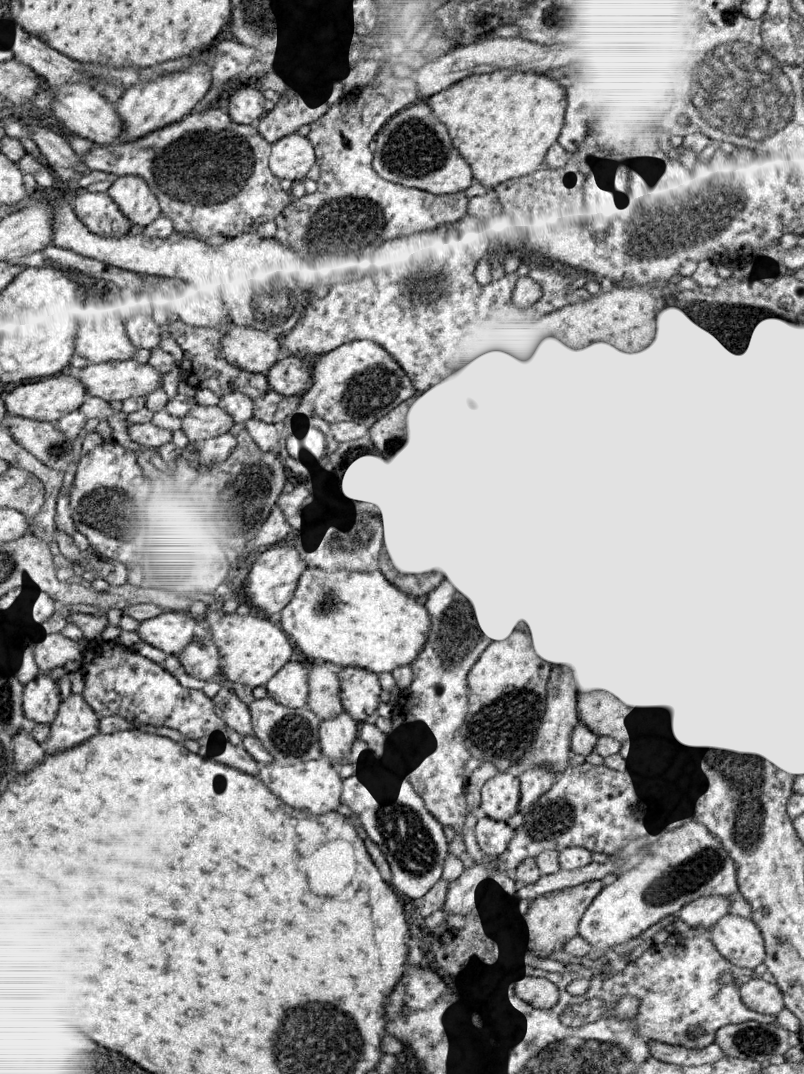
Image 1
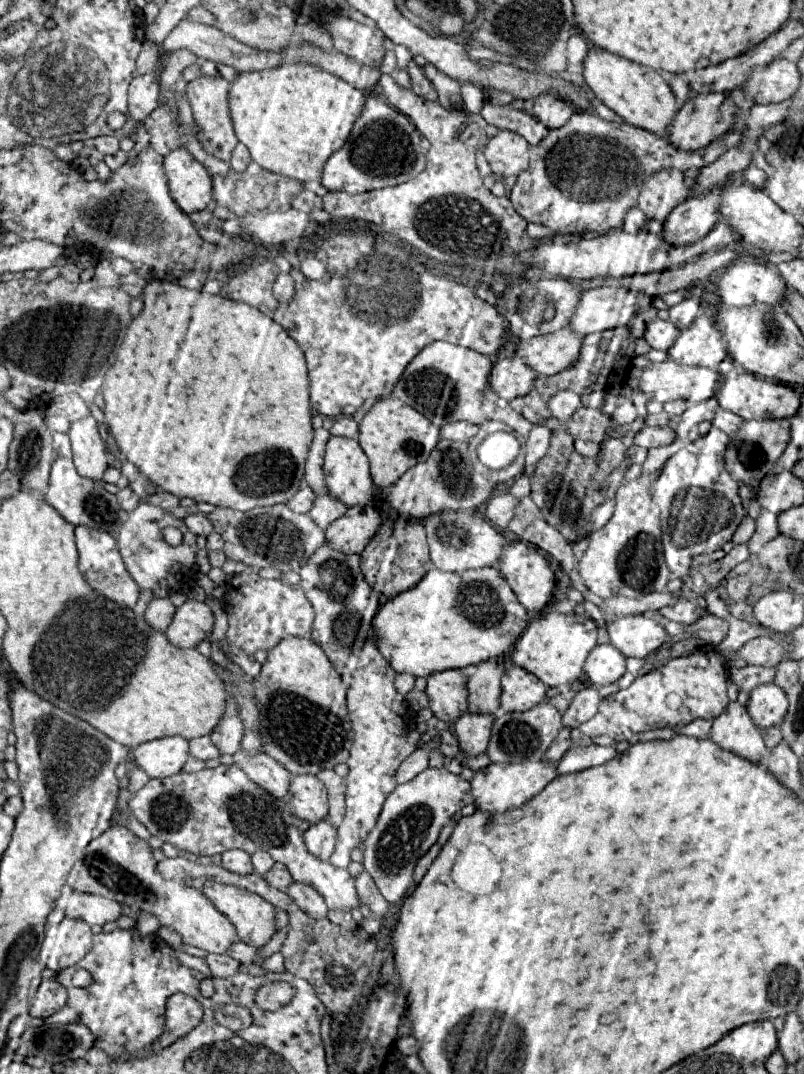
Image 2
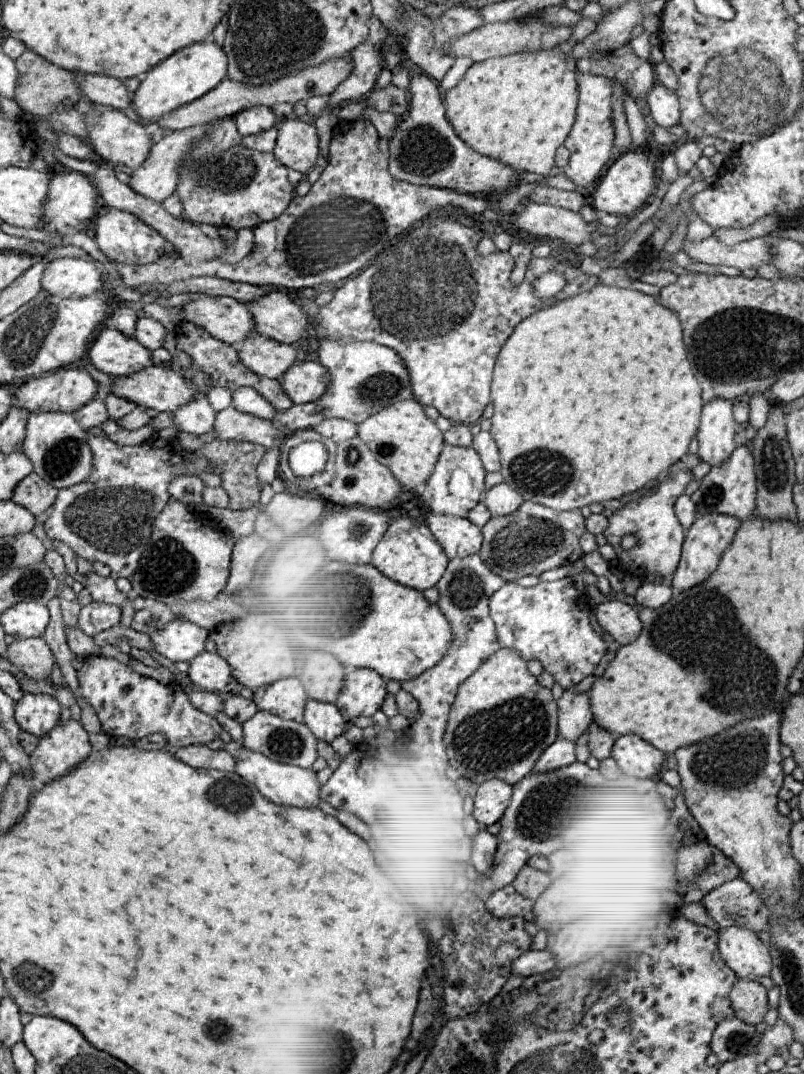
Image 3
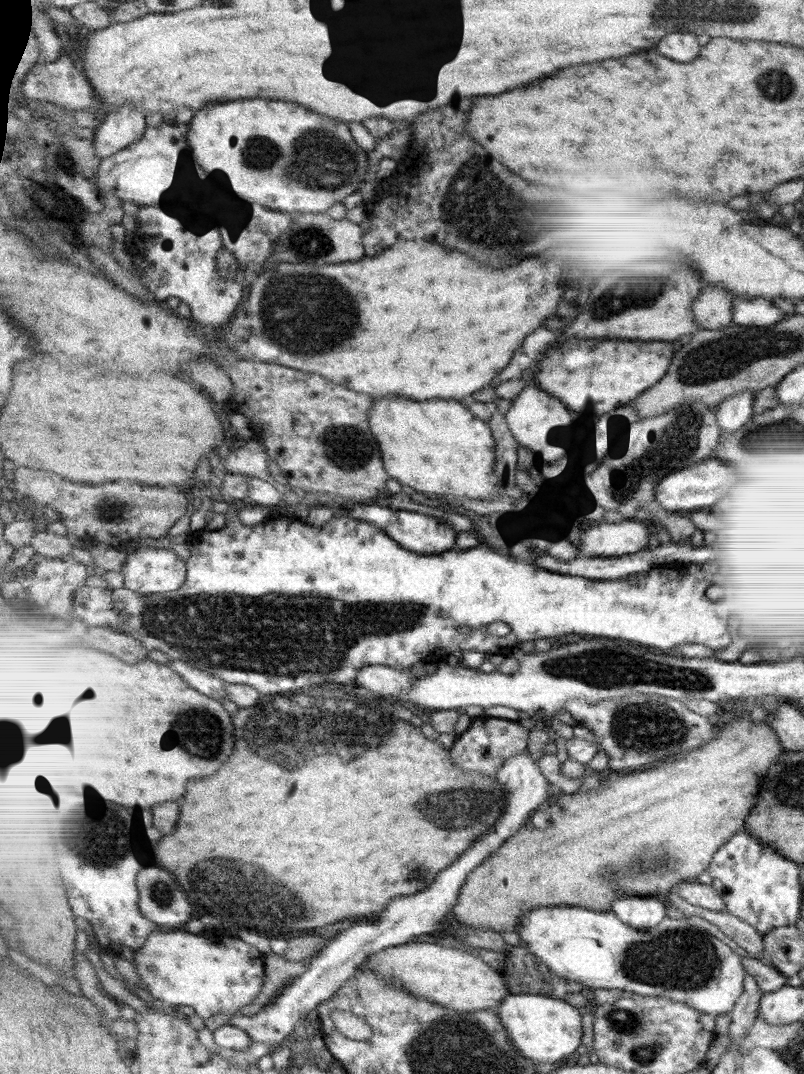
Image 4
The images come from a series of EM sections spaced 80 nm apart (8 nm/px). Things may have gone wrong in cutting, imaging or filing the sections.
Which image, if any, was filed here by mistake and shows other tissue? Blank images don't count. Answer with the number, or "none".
4

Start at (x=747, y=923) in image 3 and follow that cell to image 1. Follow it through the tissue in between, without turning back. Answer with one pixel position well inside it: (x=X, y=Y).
(x=702, y=913)

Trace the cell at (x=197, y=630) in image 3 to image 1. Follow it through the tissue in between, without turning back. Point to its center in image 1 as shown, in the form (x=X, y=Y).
(x=169, y=632)

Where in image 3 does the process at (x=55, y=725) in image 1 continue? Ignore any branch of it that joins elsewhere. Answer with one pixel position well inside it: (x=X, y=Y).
(x=68, y=746)

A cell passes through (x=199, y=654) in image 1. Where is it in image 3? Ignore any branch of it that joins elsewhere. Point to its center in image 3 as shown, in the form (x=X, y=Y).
(x=209, y=671)

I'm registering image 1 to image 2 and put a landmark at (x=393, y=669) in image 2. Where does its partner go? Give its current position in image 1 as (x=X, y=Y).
(x=415, y=668)

